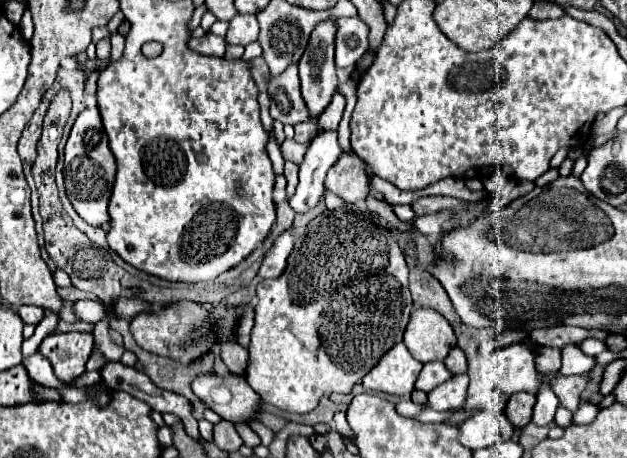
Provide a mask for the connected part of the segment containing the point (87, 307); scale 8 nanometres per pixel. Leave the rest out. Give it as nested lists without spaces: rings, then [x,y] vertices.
[[[79,300],[79,302],[75,302],[75,312],[77,312],[79,320],[97,324],[99,320],[103,320],[107,316],[107,306],[97,300]]]

